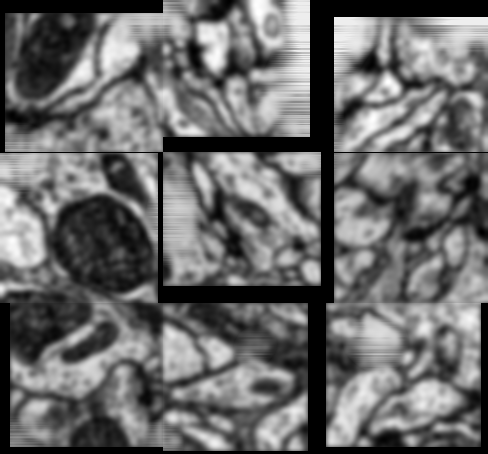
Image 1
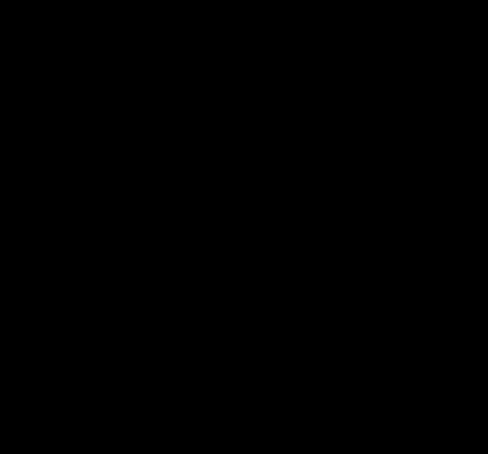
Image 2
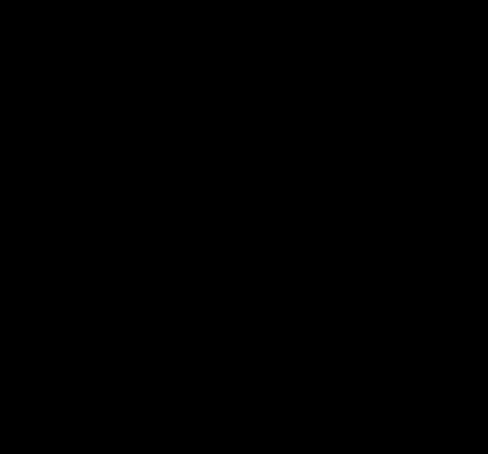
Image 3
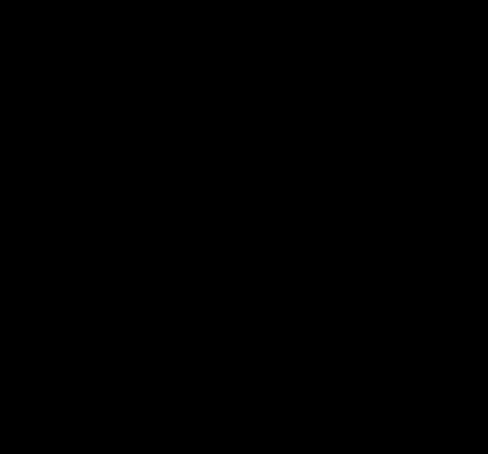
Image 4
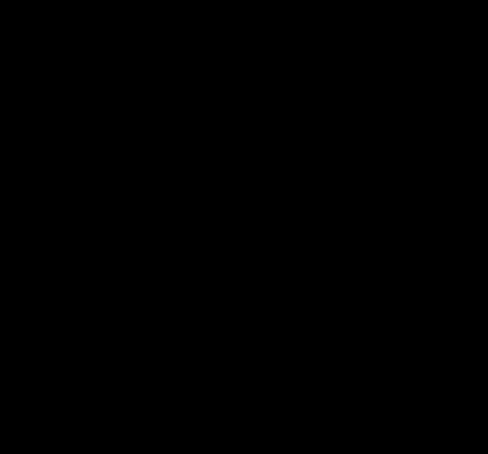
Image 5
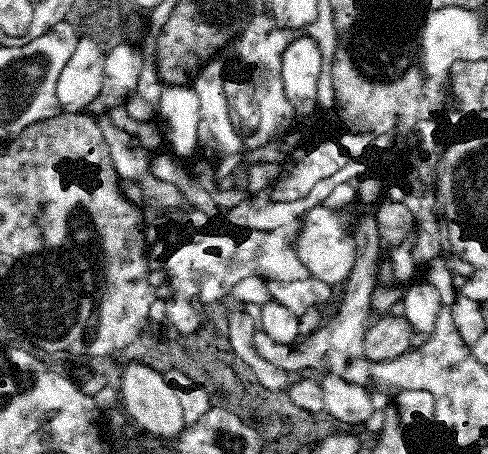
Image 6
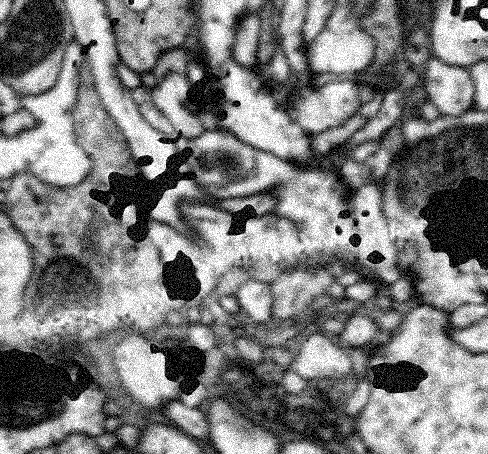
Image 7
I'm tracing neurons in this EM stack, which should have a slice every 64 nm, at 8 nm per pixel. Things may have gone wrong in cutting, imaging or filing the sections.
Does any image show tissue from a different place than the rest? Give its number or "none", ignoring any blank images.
none

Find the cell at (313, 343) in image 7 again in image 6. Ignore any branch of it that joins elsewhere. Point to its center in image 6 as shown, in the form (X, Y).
(350, 403)

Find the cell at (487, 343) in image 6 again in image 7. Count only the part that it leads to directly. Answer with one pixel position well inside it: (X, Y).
(467, 315)

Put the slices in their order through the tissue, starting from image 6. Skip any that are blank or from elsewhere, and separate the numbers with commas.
6, 1, 7

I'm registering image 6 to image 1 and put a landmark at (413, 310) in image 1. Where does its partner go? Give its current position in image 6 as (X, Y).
(386, 372)

